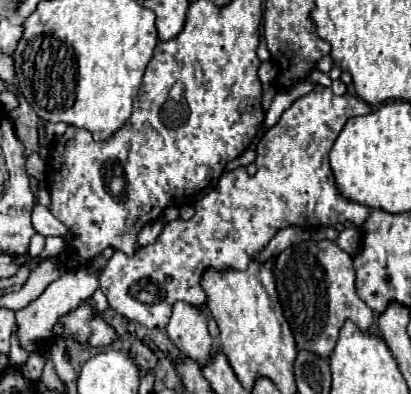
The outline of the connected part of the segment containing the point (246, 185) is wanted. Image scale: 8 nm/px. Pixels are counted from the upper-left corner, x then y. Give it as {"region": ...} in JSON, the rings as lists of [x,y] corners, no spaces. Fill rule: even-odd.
{"region":[[[315,85],[313,91],[299,97],[289,109],[283,111],[281,119],[257,143],[257,173],[253,177],[243,173],[243,167],[225,171],[219,177],[217,187],[195,203],[195,215],[189,221],[175,219],[165,223],[157,241],[139,247],[139,251],[135,251],[135,255],[131,257],[123,255],[121,251],[115,251],[115,255],[103,265],[103,273],[99,277],[99,289],[107,295],[109,307],[149,329],[153,327],[165,329],[171,317],[171,309],[177,301],[185,301],[201,311],[205,309],[207,295],[201,287],[201,277],[205,275],[207,269],[245,271],[249,261],[253,261],[259,255],[259,251],[267,247],[267,243],[279,229],[335,227],[337,223],[345,223],[345,221],[351,221],[355,227],[361,227],[371,215],[371,209],[347,201],[339,195],[329,167],[329,151],[339,131],[347,123],[347,119],[355,115],[367,115],[367,113],[371,113],[371,107],[361,97],[349,93],[337,97],[333,95],[331,87],[323,87],[323,85]]]}

